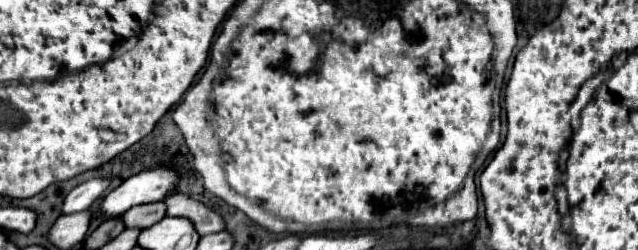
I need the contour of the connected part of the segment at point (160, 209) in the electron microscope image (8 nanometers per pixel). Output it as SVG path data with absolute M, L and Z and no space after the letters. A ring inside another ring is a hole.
M150 202L150 204L130 208L122 218L126 222L126 228L132 228L132 226L148 228L148 226L156 224L158 220L162 220L164 216L166 216L166 204L164 202Z

